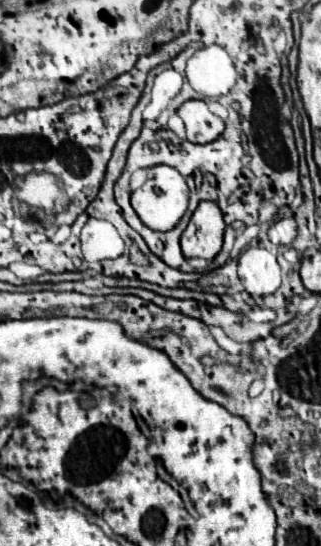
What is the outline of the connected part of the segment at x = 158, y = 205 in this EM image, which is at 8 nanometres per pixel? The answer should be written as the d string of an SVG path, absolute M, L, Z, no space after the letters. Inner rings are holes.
M155 165L155 167L147 169L147 181L131 193L131 205L133 205L135 213L139 215L139 219L149 229L171 231L179 223L183 213L187 211L187 203L189 203L187 191L189 191L189 187L177 169L173 169L169 165Z

